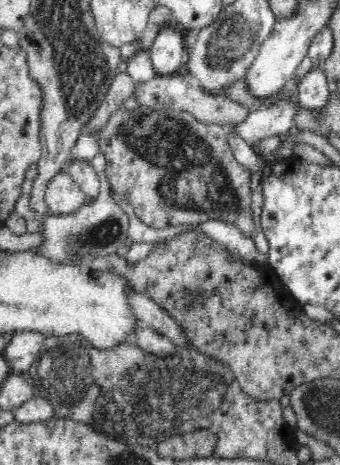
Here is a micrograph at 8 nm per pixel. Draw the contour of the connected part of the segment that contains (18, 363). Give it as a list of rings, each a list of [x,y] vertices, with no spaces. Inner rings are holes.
[[[18,331],[8,336],[2,356],[10,362],[13,373],[24,374],[42,355],[46,336],[35,331]]]

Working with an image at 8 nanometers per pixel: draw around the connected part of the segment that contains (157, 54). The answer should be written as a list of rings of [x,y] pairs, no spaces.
[[[162,27],[150,49],[150,61],[158,75],[177,74],[185,59],[184,35],[178,29]]]

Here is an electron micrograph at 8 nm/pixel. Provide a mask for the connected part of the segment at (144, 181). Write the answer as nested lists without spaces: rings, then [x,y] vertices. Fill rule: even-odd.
[[[141,106],[134,110],[120,107],[109,116],[106,123],[95,128],[91,133],[98,140],[99,152],[102,152],[107,160],[105,174],[111,188],[128,200],[134,214],[146,226],[152,226],[154,229],[163,228],[164,224],[170,224],[170,218],[176,218],[176,216],[172,216],[174,212],[186,214],[186,202],[182,202],[182,200],[186,200],[186,190],[188,190],[192,196],[188,210],[192,210],[196,214],[198,223],[200,220],[202,222],[204,220],[223,220],[236,224],[236,228],[244,232],[246,236],[252,236],[256,232],[256,222],[252,220],[252,216],[248,216],[252,174],[248,174],[244,168],[240,168],[238,162],[234,160],[235,154],[230,149],[229,139],[226,137],[227,131],[228,128],[225,125],[203,123],[189,111],[168,108],[162,110],[161,108]],[[174,176],[182,176],[188,182],[188,188],[184,182],[184,198],[178,198],[180,188],[176,188],[176,192],[172,192]]]

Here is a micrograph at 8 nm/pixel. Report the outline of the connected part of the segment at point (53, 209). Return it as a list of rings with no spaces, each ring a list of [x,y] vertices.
[[[60,172],[47,184],[45,201],[51,214],[72,214],[84,204],[85,194],[67,173]]]

